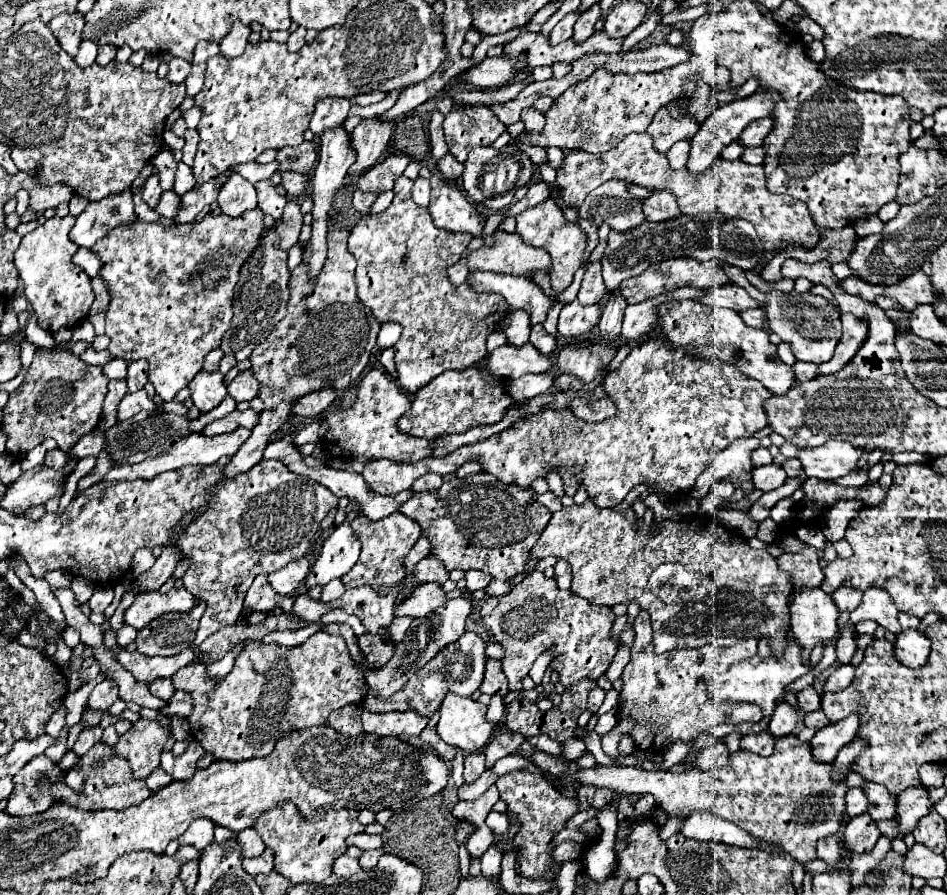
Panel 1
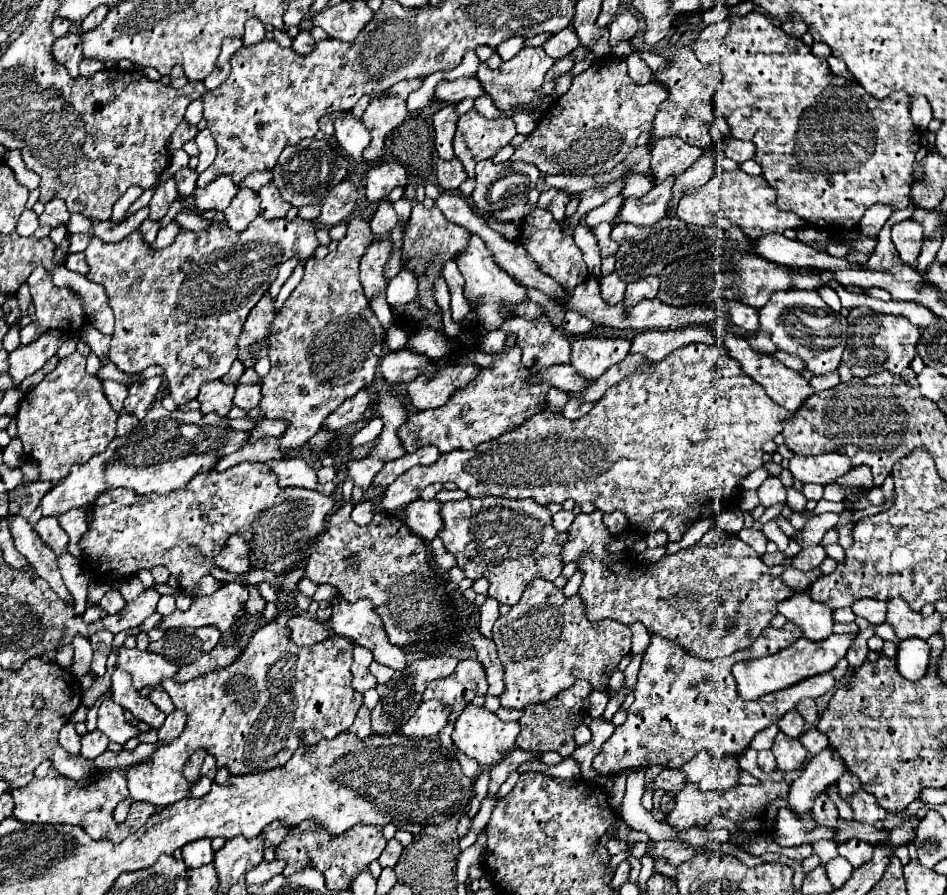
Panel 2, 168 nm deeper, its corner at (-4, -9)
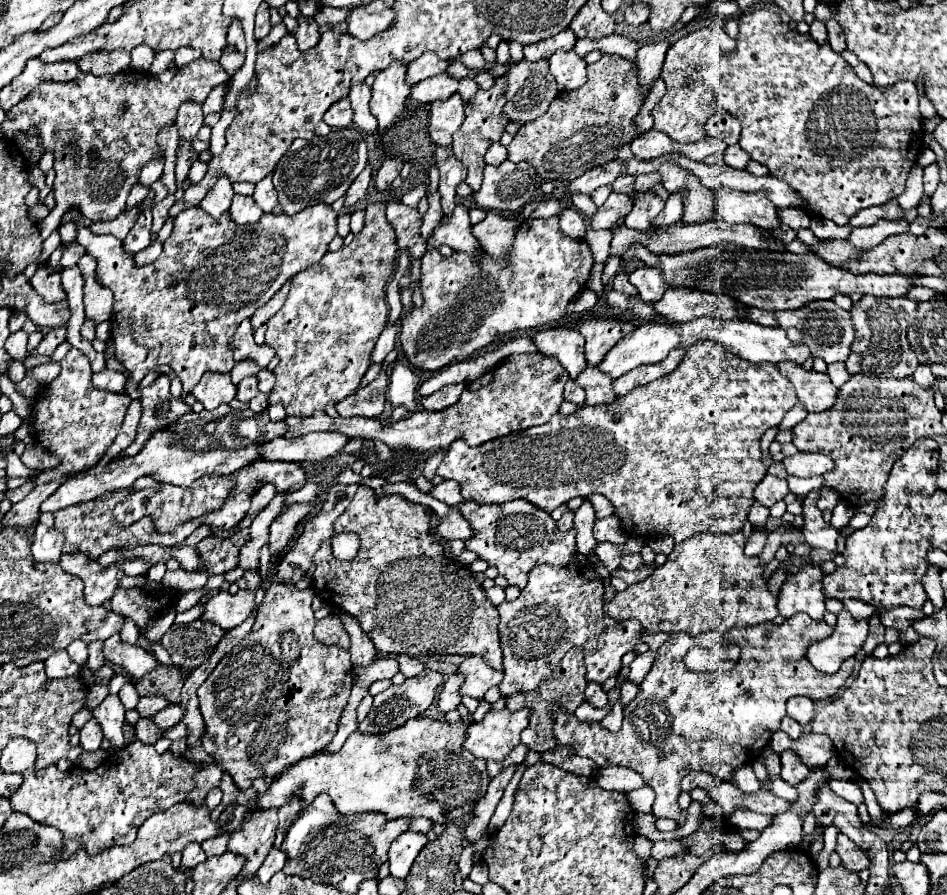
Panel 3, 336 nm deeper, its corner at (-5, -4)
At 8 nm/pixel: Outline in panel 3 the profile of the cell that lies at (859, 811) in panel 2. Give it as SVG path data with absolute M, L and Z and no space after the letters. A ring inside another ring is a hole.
M830 780L828 786L830 786L830 790L834 794L838 794L840 798L844 798L844 800L856 804L856 806L860 806L864 802L860 786L854 784L854 782L850 782L850 780Z

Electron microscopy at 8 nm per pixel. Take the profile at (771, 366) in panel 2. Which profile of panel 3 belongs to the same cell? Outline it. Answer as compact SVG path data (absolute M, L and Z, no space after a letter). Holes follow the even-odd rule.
M776 364L776 366L780 368L780 374L792 382L798 400L806 406L808 412L822 412L832 408L832 404L836 402L838 388L830 384L826 374L804 370L798 364Z

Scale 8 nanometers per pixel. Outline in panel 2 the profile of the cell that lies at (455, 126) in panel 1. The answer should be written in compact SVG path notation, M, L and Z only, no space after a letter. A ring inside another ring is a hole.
M475 109L467 111L457 121L457 133L453 139L455 157L463 163L465 173L473 179L475 165L493 157L515 135L515 123L509 117L485 119Z

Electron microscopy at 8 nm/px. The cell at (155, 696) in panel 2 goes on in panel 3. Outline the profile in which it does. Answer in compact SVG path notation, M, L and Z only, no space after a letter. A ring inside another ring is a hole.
M142 696L136 710L140 712L142 718L150 718L152 714L156 714L166 706L168 706L168 700L164 700L164 696Z

